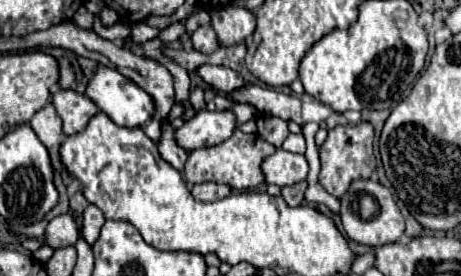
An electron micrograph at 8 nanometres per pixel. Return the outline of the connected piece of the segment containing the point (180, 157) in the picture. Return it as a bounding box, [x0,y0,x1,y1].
[157,119,187,171]

